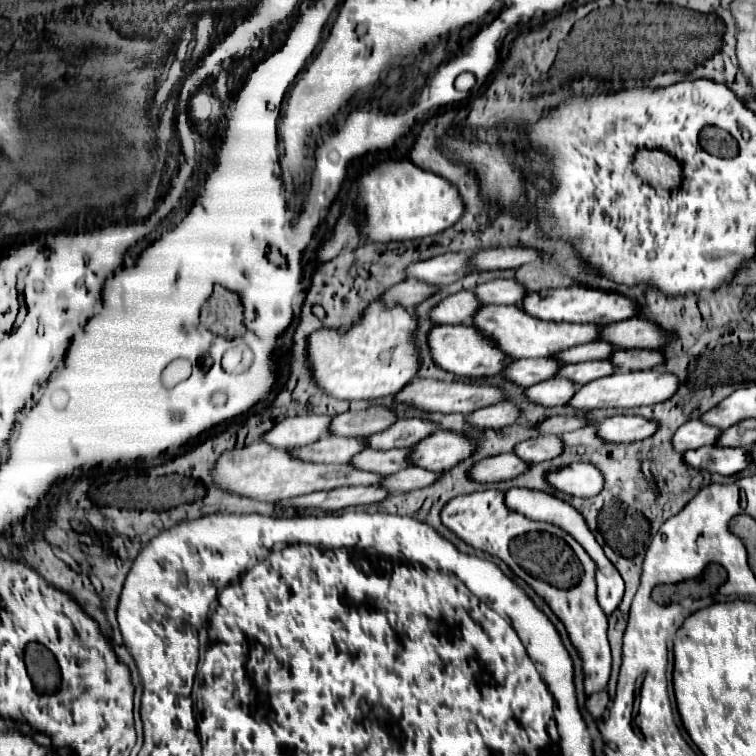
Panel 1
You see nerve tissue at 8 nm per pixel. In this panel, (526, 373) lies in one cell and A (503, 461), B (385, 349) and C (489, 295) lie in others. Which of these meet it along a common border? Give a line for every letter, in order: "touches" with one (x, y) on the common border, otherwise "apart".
A: apart
B: apart
C: apart

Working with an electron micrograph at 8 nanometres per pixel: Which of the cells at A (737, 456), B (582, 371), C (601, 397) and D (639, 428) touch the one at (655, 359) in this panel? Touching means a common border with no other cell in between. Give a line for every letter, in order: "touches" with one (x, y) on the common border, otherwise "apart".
A: apart
B: touches (613, 365)
C: touches (638, 369)
D: apart

